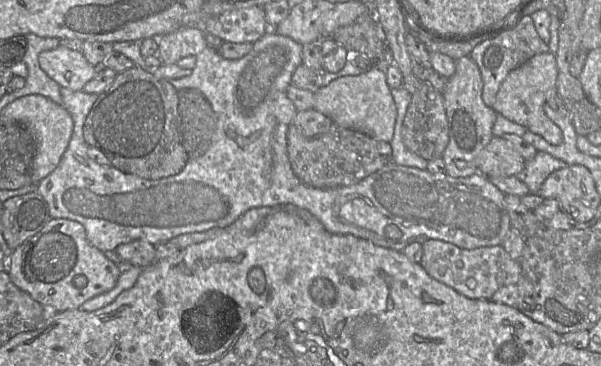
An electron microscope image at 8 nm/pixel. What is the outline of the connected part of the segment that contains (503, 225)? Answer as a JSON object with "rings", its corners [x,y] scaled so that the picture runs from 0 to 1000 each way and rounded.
{"rings":[[[309,71],[296,79],[288,90],[265,101],[263,153],[268,164],[268,180],[271,175],[293,175],[301,158],[311,153],[326,153],[326,178],[321,186],[316,208],[298,216],[286,216],[280,221],[296,249],[308,240],[324,240],[333,246],[346,268],[361,314],[361,347],[348,407],[336,426],[321,437],[314,437],[304,464],[296,475],[265,492],[246,492],[221,475],[206,473],[188,454],[166,451],[146,426],[145,407],[148,396],[143,391],[138,366],[141,328],[150,309],[155,287],[161,276],[165,260],[145,254],[140,246],[121,249],[118,243],[101,238],[103,287],[116,309],[123,333],[121,363],[115,396],[106,415],[98,451],[87,473],[83,473],[78,484],[75,484],[63,500],[62,514],[62,525],[67,527],[67,533],[77,546],[82,563],[82,582],[85,596],[105,596],[135,609],[141,623],[146,658],[171,691],[176,686],[190,686],[198,669],[210,667],[223,656],[241,656],[260,672],[270,661],[278,661],[283,653],[303,639],[336,634],[351,623],[374,623],[391,607],[401,587],[404,587],[411,574],[418,568],[458,563],[468,557],[488,557],[491,563],[512,574],[536,609],[541,626],[549,637],[584,639],[592,648],[614,656],[629,672],[649,678],[661,686],[669,686],[677,669],[687,661],[696,661],[702,667],[712,653],[735,656],[752,664],[770,680],[790,680],[795,675],[835,669],[844,637],[852,626],[847,587],[839,563],[839,538],[842,530],[830,519],[822,503],[815,497],[815,492],[809,481],[799,475],[797,470],[780,484],[752,484],[740,470],[715,473],[709,462],[700,464],[692,456],[679,456],[647,445],[629,467],[597,495],[596,500],[581,508],[567,508],[557,514],[524,514],[502,500],[489,475],[478,418],[478,361],[486,325],[494,309],[494,298],[488,279],[479,268],[476,249],[478,238],[486,230],[484,213],[488,197],[502,172],[501,148],[504,123],[478,98],[459,90],[456,79],[448,79],[433,107],[419,120],[419,137],[411,150],[408,150],[401,161],[381,164],[369,156],[364,148],[363,137],[344,128],[344,117],[341,112],[341,87],[334,77],[336,71]]]}

